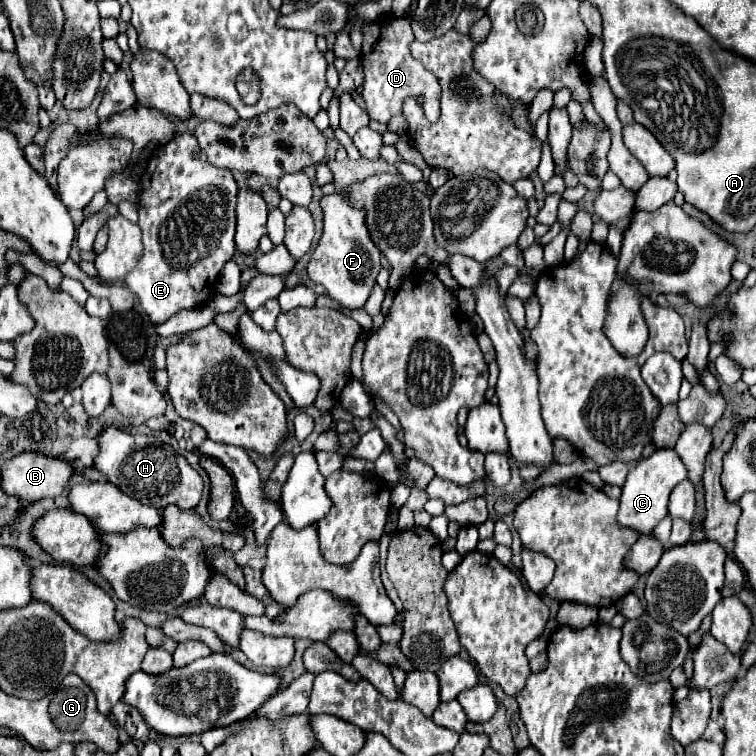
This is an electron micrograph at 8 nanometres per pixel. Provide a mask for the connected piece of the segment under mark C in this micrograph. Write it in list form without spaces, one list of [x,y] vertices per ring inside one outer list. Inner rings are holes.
[[[657,449],[651,457],[641,459],[627,475],[621,493],[621,507],[617,513],[619,525],[633,527],[639,533],[651,533],[653,527],[667,515],[667,501],[669,493],[675,485],[687,479],[687,469],[681,457],[673,449]]]

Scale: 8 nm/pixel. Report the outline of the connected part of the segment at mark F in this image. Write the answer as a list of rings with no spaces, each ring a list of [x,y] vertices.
[[[347,189],[335,191],[331,195],[323,195],[321,209],[323,209],[323,235],[309,259],[309,267],[307,267],[309,279],[317,285],[323,285],[327,295],[339,301],[343,307],[361,309],[381,269],[379,249],[369,235],[365,223],[365,211],[363,207],[357,209],[349,203]]]

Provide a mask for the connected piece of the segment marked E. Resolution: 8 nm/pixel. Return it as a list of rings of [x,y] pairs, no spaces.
[[[175,135],[167,145],[157,149],[141,177],[139,197],[139,227],[143,231],[143,255],[131,275],[127,275],[127,287],[137,295],[141,307],[153,323],[165,323],[181,309],[193,309],[203,305],[213,293],[225,263],[235,255],[235,207],[237,207],[237,183],[227,169],[213,167],[193,135]]]

